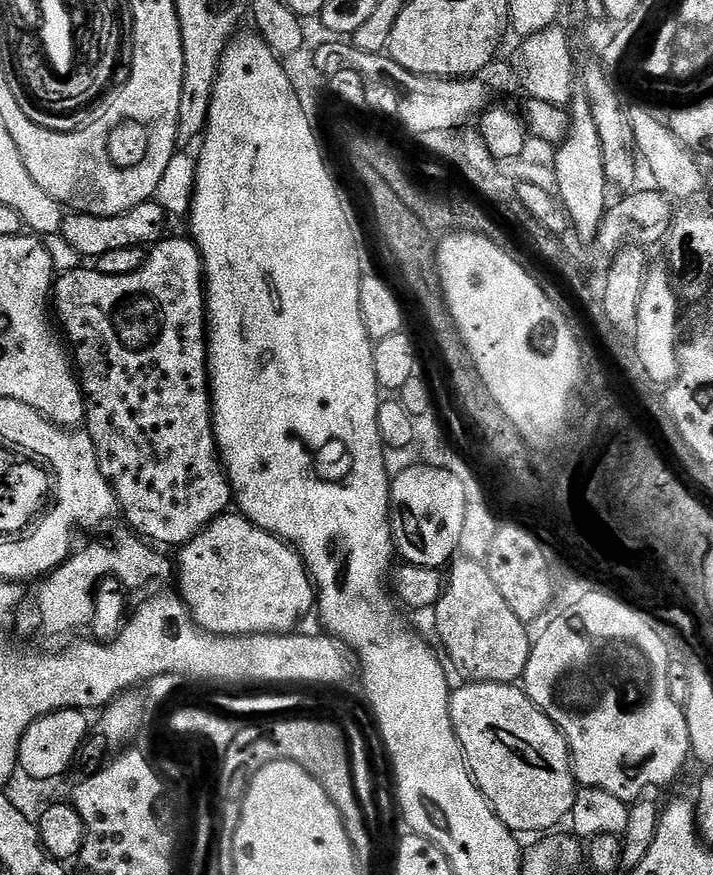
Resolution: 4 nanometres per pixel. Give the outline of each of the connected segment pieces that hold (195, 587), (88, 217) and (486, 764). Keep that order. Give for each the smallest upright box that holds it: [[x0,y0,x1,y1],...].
[[174,514,318,636],[59,202,168,258],[448,682,576,834]]

